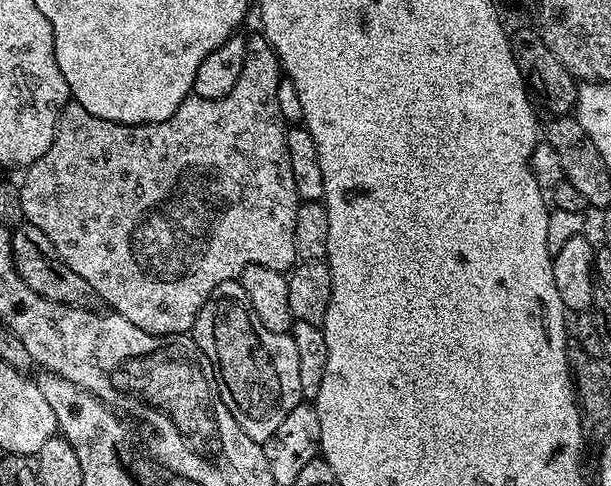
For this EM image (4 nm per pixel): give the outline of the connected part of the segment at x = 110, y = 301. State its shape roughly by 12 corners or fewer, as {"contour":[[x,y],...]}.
{"contour":[[279,56],[122,125],[68,100],[24,222],[162,337],[296,264]]}

